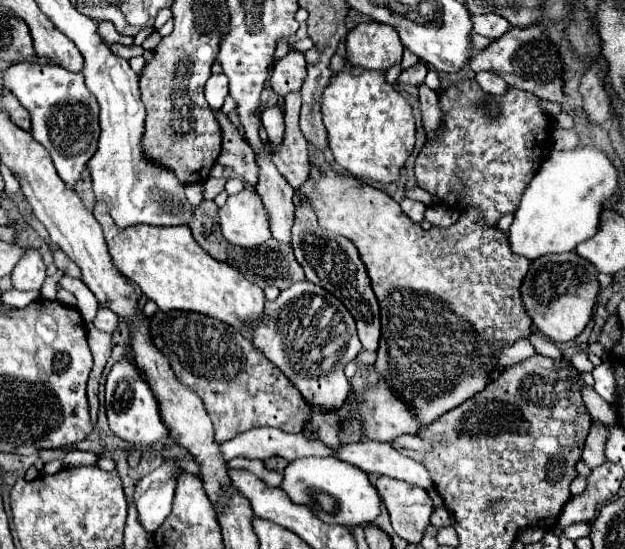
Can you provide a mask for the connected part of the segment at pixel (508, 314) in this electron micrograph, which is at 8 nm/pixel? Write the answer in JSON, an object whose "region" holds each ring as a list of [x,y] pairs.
{"region":[[[312,166],[309,179],[301,185],[299,194],[303,198],[307,198],[307,202],[297,202],[297,204],[313,208],[313,212],[315,212],[315,216],[319,220],[319,226],[323,230],[329,230],[333,234],[341,234],[341,236],[349,238],[355,244],[355,248],[357,248],[357,252],[359,252],[359,256],[361,256],[361,260],[363,260],[363,264],[367,268],[367,274],[371,278],[373,292],[375,292],[375,296],[379,300],[379,306],[381,306],[381,326],[383,328],[381,328],[381,342],[379,342],[375,372],[377,372],[377,376],[381,380],[387,382],[387,386],[393,390],[393,394],[397,394],[397,398],[401,398],[411,408],[411,412],[415,414],[415,418],[417,418],[417,422],[421,426],[429,426],[441,414],[453,410],[455,406],[459,406],[467,398],[471,398],[477,392],[485,390],[487,384],[491,382],[493,372],[495,372],[495,368],[493,368],[493,360],[495,358],[493,356],[497,356],[499,348],[503,344],[511,346],[511,342],[517,342],[521,338],[529,338],[529,334],[531,334],[531,318],[525,314],[525,310],[521,306],[521,298],[519,298],[519,286],[521,286],[521,280],[525,278],[525,274],[529,270],[529,260],[525,256],[513,254],[511,248],[509,248],[507,236],[499,228],[485,226],[485,222],[481,222],[481,214],[477,214],[477,210],[463,210],[459,220],[453,226],[449,226],[449,228],[433,226],[429,232],[423,232],[423,228],[417,222],[413,222],[409,216],[403,214],[399,204],[389,194],[385,194],[385,192],[381,192],[381,190],[369,186],[369,184],[363,184],[361,180],[355,180],[355,178],[349,178],[349,176],[341,176],[331,166]]]}

